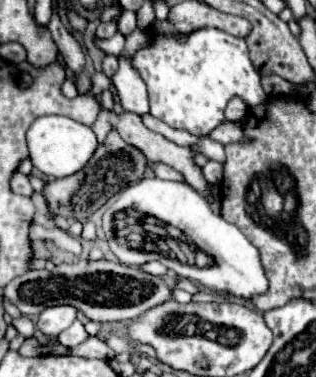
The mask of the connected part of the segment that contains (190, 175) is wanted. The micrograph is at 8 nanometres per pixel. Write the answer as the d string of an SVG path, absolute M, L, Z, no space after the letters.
M103 108L91 128L93 128L93 132L97 134L97 140L99 140L99 142L105 140L105 136L115 128L127 144L131 144L131 146L135 146L135 148L141 148L141 152L145 152L145 156L147 156L149 162L163 162L163 164L167 164L167 166L171 166L171 168L175 168L175 170L179 170L179 172L185 176L185 180L187 180L189 186L193 186L199 194L207 196L207 182L205 182L205 178L203 178L203 174L201 174L201 168L197 168L195 162L193 162L193 152L189 152L189 148L185 148L185 146L177 146L177 144L165 140L163 136L157 136L157 132L149 130L149 128L141 122L141 118L139 118L137 114L131 114L131 112L121 112L121 114L117 114L117 112L113 112L113 110Z

